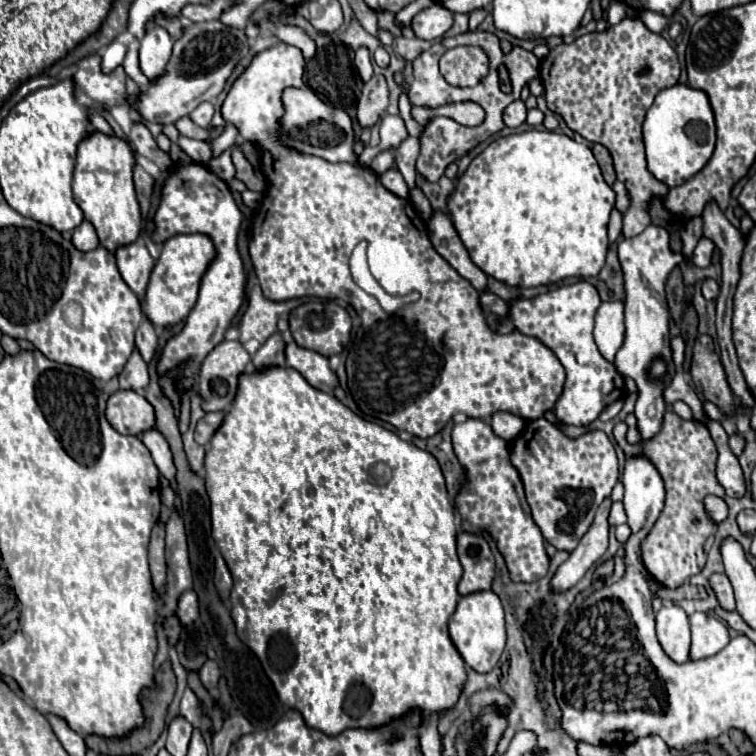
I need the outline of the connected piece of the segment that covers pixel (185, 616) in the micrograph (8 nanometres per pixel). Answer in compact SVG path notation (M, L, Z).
M187 590L181 598L179 598L179 610L177 610L179 618L183 622L195 622L199 618L199 602L197 602L197 594L193 590Z

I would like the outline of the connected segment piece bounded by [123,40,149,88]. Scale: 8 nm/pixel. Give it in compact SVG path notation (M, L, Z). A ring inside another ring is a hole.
M139 40L129 42L127 54L125 54L125 60L123 60L123 70L127 72L127 76L131 76L131 78L139 84L139 88L145 88L145 84L149 84L149 78L147 78L147 76L141 72L141 68L139 68L137 48L139 48Z

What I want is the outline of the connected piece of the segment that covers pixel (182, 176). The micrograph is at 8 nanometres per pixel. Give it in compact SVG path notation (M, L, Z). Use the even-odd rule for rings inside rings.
M193 162L187 166L173 166L169 172L175 172L175 174L169 174L161 188L161 202L153 218L155 222L155 232L151 234L153 244L163 244L175 234L197 232L197 234L209 236L215 246L215 258L211 260L207 272L201 278L197 304L189 312L185 328L165 344L159 366L157 366L157 372L165 374L171 368L179 366L181 362L189 360L179 382L181 386L191 386L193 374L199 370L201 360L225 338L231 318L239 312L243 304L245 272L243 272L243 262L237 250L237 234L239 234L243 216L231 196L227 182L223 182L217 174L213 174L209 166Z

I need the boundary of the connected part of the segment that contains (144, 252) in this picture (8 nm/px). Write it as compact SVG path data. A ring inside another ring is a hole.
M137 238L133 244L129 246L121 246L115 252L117 258L117 266L119 272L123 276L123 280L127 282L127 286L139 296L143 298L147 282L149 282L149 274L153 270L153 256L149 254L149 248L145 244L143 238Z

